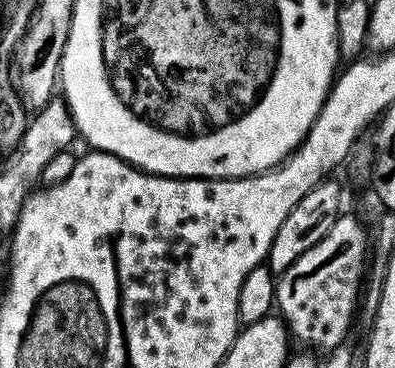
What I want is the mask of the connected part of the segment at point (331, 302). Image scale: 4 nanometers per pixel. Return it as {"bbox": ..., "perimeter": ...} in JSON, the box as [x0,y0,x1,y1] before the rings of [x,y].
{"bbox":[274,215,368,351],"perimeter":[[[354,215],[337,216],[327,234],[324,235],[315,246],[309,247],[308,251],[304,251],[304,255],[300,255],[300,259],[296,259],[296,263],[292,263],[292,267],[288,267],[283,273],[281,273],[274,286],[276,309],[282,320],[286,322],[289,336],[293,338],[293,340],[295,337],[295,339],[302,344],[299,346],[305,347],[307,350],[319,351],[318,349],[323,349],[323,351],[329,351],[342,345],[347,340],[347,338],[345,338],[346,332],[349,331],[350,324],[354,321],[354,312],[358,309],[358,292],[362,289],[362,276],[366,273],[366,255],[368,259],[368,245],[366,249],[366,229],[355,217],[356,216]]]}

